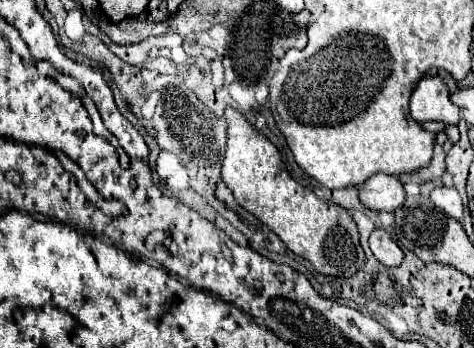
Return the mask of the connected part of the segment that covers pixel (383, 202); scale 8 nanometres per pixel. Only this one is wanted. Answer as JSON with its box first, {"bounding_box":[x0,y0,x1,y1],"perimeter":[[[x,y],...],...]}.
{"bounding_box":[358,174,406,212],"perimeter":[[[376,174],[368,182],[364,182],[358,190],[360,190],[362,204],[370,210],[394,212],[396,208],[404,206],[404,202],[406,202],[404,186],[396,176]]]}

